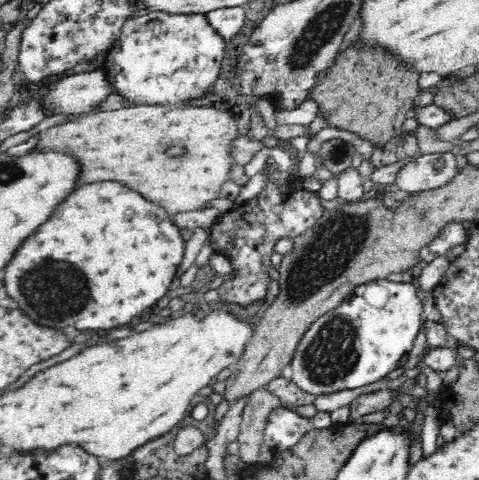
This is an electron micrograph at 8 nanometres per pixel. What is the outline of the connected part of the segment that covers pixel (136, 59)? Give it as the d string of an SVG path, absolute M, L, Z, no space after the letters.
M148 11L125 22L122 34L114 48L109 50L102 68L114 83L114 92L124 96L130 105L176 104L188 102L208 94L218 80L220 66L226 52L226 39L210 25L206 13L172 13L172 11Z

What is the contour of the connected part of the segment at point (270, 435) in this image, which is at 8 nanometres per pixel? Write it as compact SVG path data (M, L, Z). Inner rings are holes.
M284 406L276 408L270 414L270 420L264 430L263 442L275 452L283 452L296 446L301 438L312 430L326 429L333 425L329 412L318 410L313 417L303 417Z

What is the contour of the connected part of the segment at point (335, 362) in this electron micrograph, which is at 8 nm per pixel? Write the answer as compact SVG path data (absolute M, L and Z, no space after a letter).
M378 279L358 286L350 298L332 312L321 316L310 326L305 336L302 336L287 369L292 381L298 383L304 391L318 397L319 394L351 391L360 386L376 386L388 374L396 375L401 372L405 366L411 364L410 352L424 321L422 301L416 294L416 289L410 279Z

